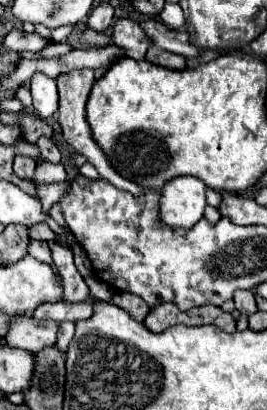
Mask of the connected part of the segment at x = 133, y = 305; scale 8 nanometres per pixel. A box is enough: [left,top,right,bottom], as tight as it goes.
[113,292,149,322]

